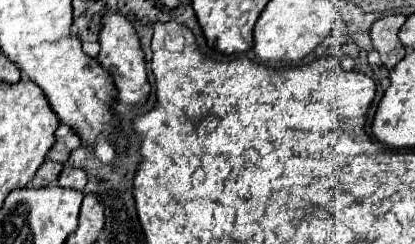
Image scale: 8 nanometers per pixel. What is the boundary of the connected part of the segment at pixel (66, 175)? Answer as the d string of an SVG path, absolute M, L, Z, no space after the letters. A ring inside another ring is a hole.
M63 168L57 184L61 188L73 188L73 190L83 190L87 184L87 172L83 168Z

